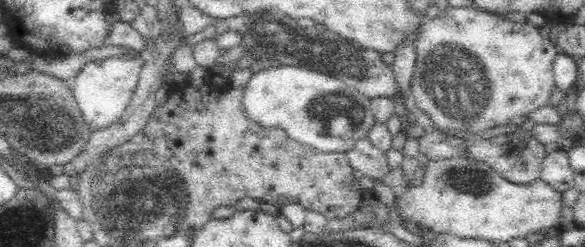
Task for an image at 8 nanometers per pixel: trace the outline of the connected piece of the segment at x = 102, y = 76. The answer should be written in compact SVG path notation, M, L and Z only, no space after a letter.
M145 54L138 56L114 56L102 61L89 61L82 67L73 80L72 93L78 103L78 108L84 116L84 122L92 132L105 126L110 126L118 120L128 108L135 93L140 69L145 62Z

